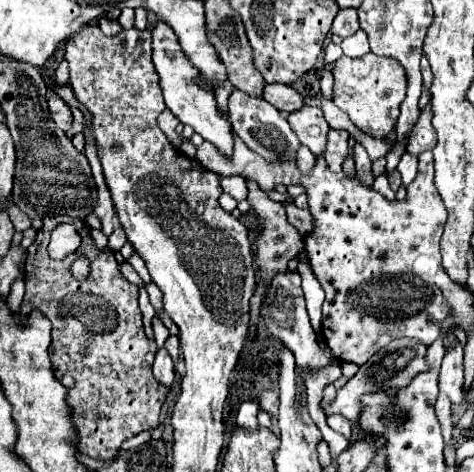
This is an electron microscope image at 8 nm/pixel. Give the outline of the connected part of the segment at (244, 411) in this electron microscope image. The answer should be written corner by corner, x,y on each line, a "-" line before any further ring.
255,400
243,402
237,412
237,426
243,430
257,430
259,428
257,412
259,412
259,404

